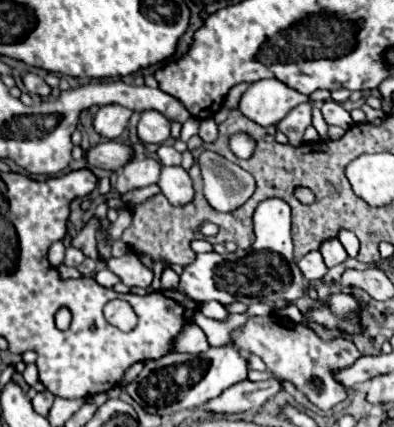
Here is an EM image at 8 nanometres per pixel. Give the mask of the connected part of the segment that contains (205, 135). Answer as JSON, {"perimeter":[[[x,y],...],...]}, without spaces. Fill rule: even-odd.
{"perimeter":[[[203,119],[201,129],[199,129],[199,137],[205,143],[213,143],[217,139],[217,123],[213,119]]]}

